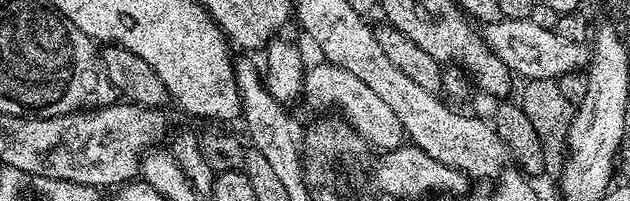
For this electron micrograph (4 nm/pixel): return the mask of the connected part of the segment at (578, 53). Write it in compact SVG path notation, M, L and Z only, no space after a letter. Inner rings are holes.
M531 19L497 21L482 29L487 45L509 66L516 77L523 76L529 80L558 80L570 72L586 69L589 64L589 48L587 44L569 42L569 38L561 38L554 31L537 26Z

